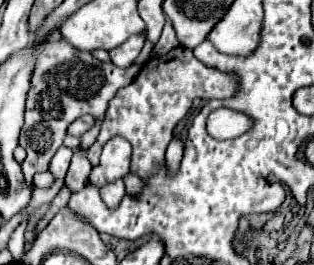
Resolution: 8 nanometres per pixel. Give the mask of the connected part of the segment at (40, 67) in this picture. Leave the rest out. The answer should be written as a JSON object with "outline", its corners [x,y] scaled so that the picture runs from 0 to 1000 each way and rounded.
{"outline":[[[178,140],[178,155],[159,155],[146,170],[146,185],[115,223],[83,374],[83,464],[64,494],[64,547],[89,577],[70,608],[70,645],[89,706],[108,706],[102,675],[115,653],[153,645],[159,600],[197,547],[217,472],[261,434],[293,434],[306,442],[306,479],[318,479],[350,374],[376,351],[376,336],[420,313],[439,268],[446,245],[376,260],[357,238],[325,238],[287,200],[217,170],[217,155],[204,155],[197,140]]]}

